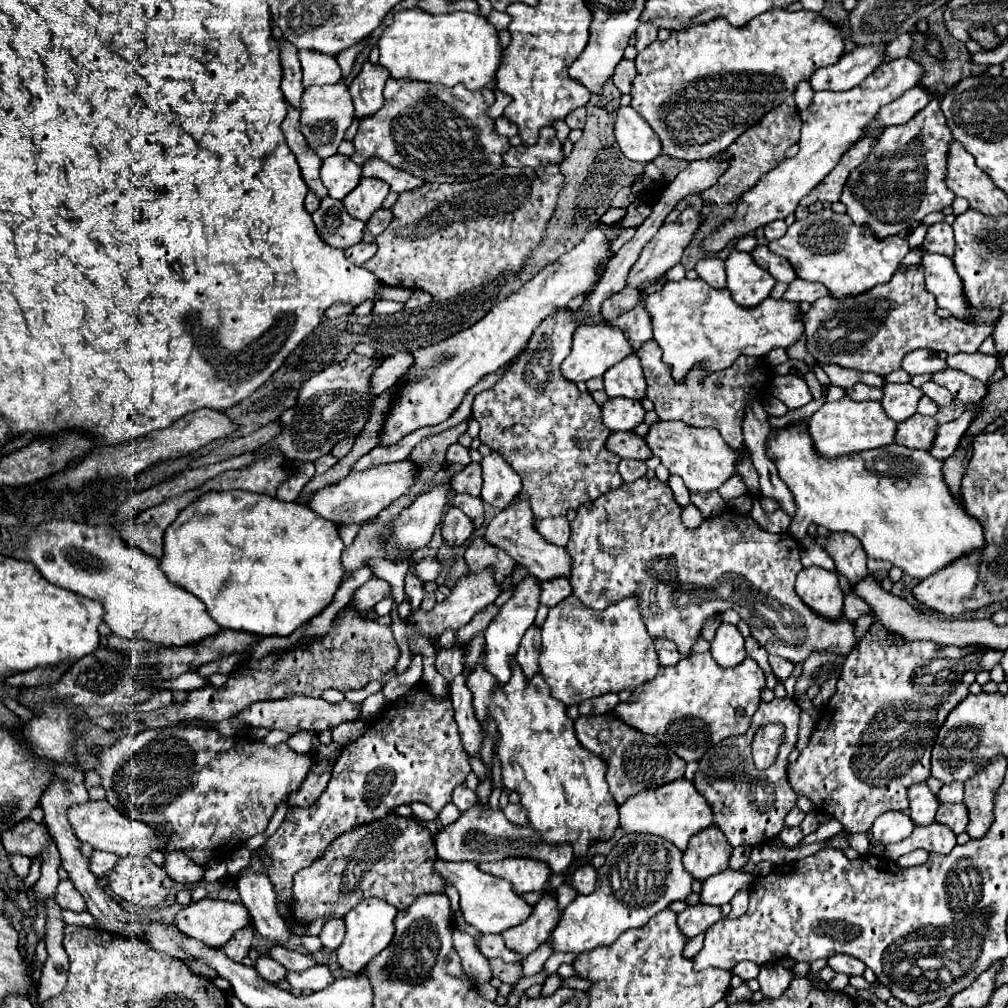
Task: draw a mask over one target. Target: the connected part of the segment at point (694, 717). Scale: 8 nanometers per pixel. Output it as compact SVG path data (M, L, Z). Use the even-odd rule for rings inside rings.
M711 652L691 654L675 666L659 668L657 676L635 688L627 704L621 702L613 714L629 726L657 736L679 758L691 762L701 760L713 744L749 730L749 722L761 704L763 688L765 672L753 658L745 658L735 668L721 668Z

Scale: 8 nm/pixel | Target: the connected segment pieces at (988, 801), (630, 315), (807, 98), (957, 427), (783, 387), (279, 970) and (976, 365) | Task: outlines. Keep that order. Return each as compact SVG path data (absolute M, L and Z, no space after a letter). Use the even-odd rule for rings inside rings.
M997 756L993 764L985 764L973 780L965 782L965 806L969 810L967 834L971 838L983 838L993 824L993 806L997 788L1001 786L1007 768L1005 756Z
M637 302L637 306L629 312L625 312L625 316L619 316L617 320L611 320L609 324L621 328L631 344L633 344L633 350L637 350L645 340L649 340L653 336L653 322L651 322L651 316L649 312L645 312L645 304Z
M801 82L799 86L797 86L797 90L795 90L795 102L797 102L797 108L799 110L805 110L805 108L809 108L809 102L813 100L813 88L811 88L811 84L809 82Z
M977 408L973 412L965 412L963 416L955 418L949 424L941 424L937 428L937 436L933 440L933 448L929 448L929 454L933 454L937 460L947 460L955 452L961 436L969 428L969 422L973 420L975 412L977 412Z
M787 374L787 376L775 376L771 382L771 390L775 398L779 398L789 410L801 408L803 404L811 402L811 392L803 378Z
M261 952L255 960L255 970L269 982L279 982L285 978L285 968L281 964L277 964L277 960L273 960L269 956L269 952Z
M957 354L957 356L947 356L947 364L955 370L961 370L977 380L983 380L985 384L991 380L991 376L997 370L997 356L989 356L989 354Z

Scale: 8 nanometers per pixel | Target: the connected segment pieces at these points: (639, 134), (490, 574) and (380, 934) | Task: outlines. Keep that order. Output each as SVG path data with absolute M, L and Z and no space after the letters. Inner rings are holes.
M619 108L615 120L615 138L621 152L635 162L653 162L661 154L661 140L657 140L653 128L631 108Z
M487 566L481 572L469 572L469 574L461 576L457 580L457 584L451 588L451 594L443 602L439 602L431 612L423 612L423 610L417 610L415 614L411 612L409 622L415 622L417 630L421 630L427 636L443 634L443 630L447 630L447 628L459 630L475 616L475 612L481 612L485 606L493 604L499 598L499 594L501 594L501 584L495 582L495 570L491 566Z
M369 898L363 900L359 906L355 906L347 916L345 916L345 926L347 926L347 934L343 944L337 948L337 962L339 966L349 972L349 974L357 974L361 968L365 968L365 964L377 956L383 948L389 946L395 926L393 926L393 918L395 918L397 910L387 904L385 900L377 900L377 898Z

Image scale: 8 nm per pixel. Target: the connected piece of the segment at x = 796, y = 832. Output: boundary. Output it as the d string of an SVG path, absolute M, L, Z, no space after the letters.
M783 828L781 832L779 832L779 840L785 844L785 846L797 846L799 842L801 842L801 838L803 838L803 832L801 832L801 828Z

